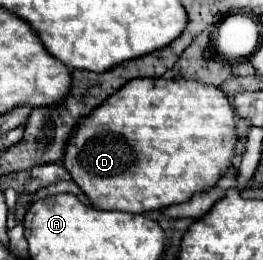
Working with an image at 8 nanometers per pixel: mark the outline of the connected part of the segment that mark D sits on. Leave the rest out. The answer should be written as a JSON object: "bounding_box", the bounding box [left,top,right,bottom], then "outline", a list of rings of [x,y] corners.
{"bounding_box":[63,78,235,214],"outline":[[[133,78],[97,106],[97,110],[77,122],[65,146],[63,166],[97,208],[141,214],[187,202],[195,192],[217,182],[235,158],[235,142],[235,112],[219,88],[185,78]]]}

